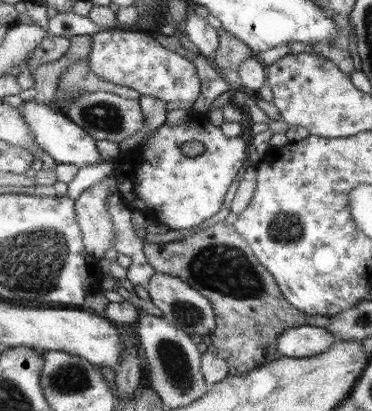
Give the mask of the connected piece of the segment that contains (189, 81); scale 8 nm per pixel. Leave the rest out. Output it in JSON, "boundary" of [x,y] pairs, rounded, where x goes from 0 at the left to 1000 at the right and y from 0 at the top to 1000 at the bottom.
{"boundary":[[[328,68],[255,78],[245,90],[234,146],[242,170],[269,190],[441,248],[487,248],[484,263],[497,265],[513,265],[538,234],[538,190],[522,153],[435,112],[403,80]]]}

